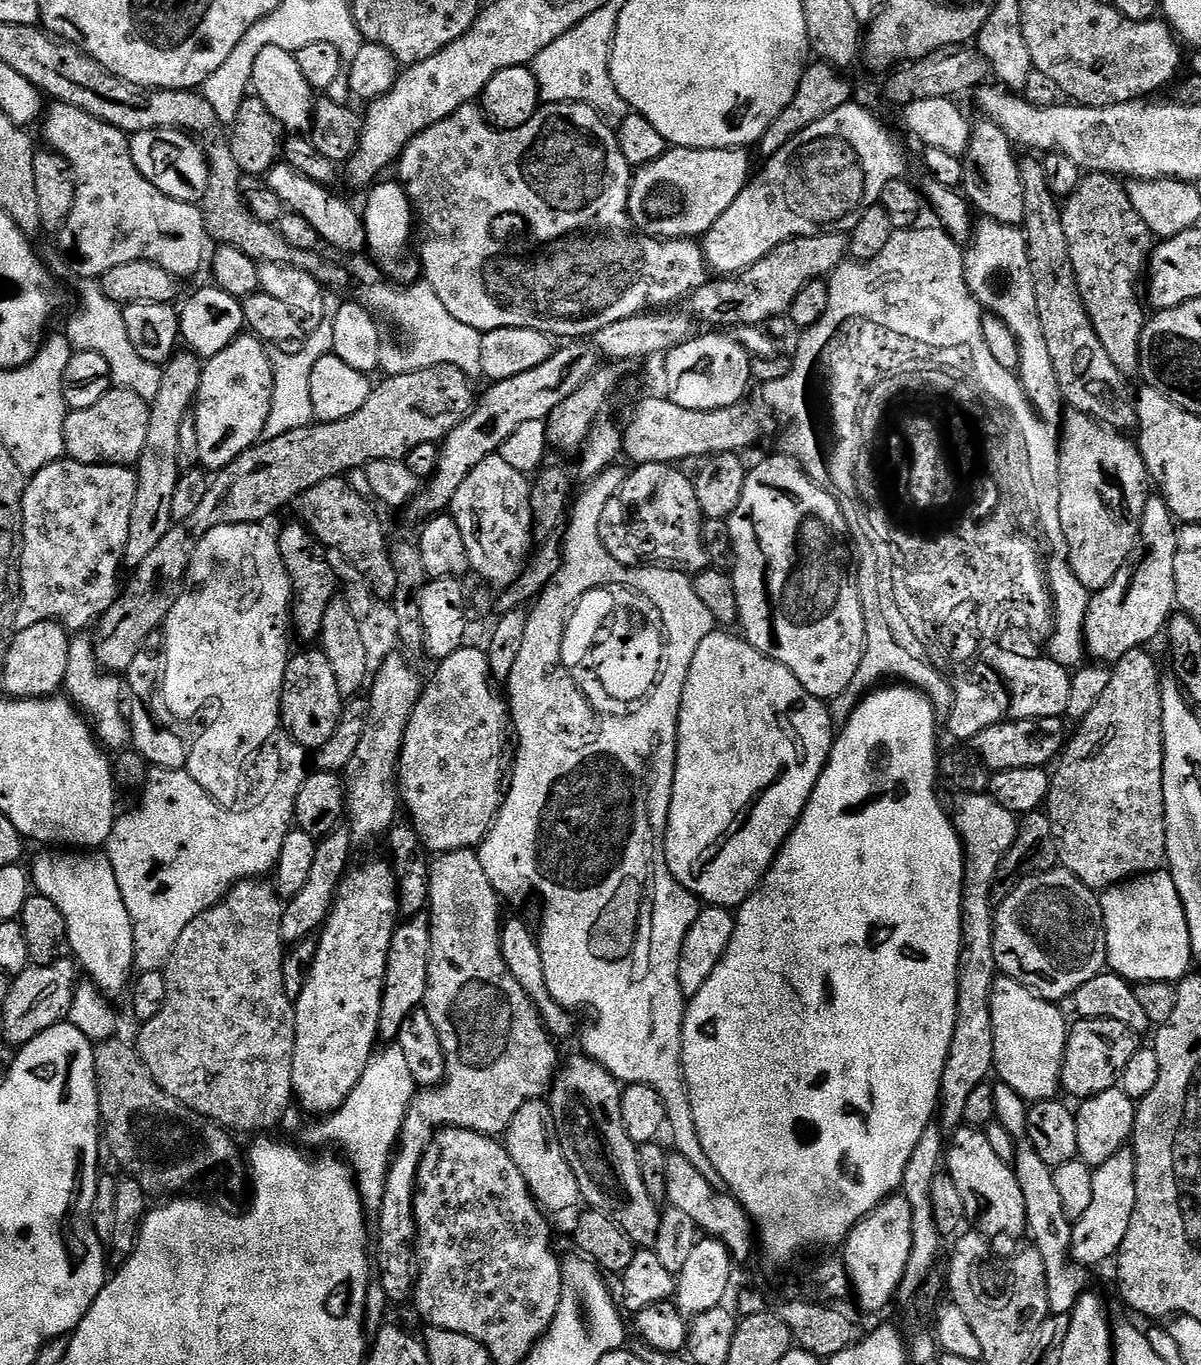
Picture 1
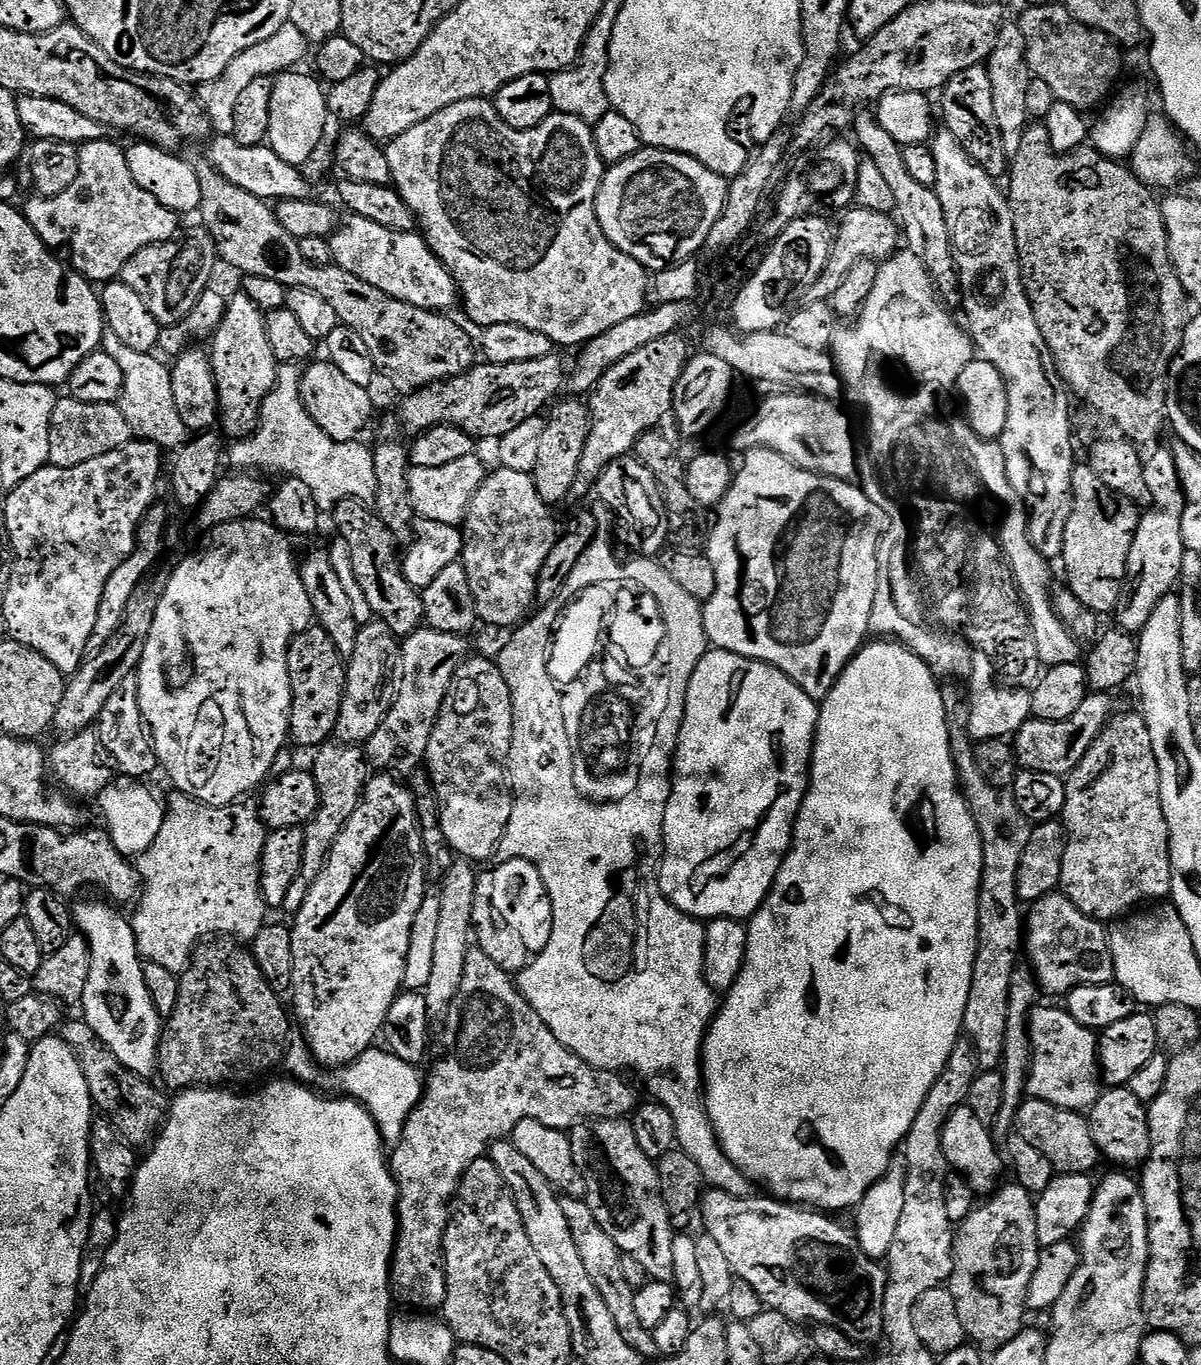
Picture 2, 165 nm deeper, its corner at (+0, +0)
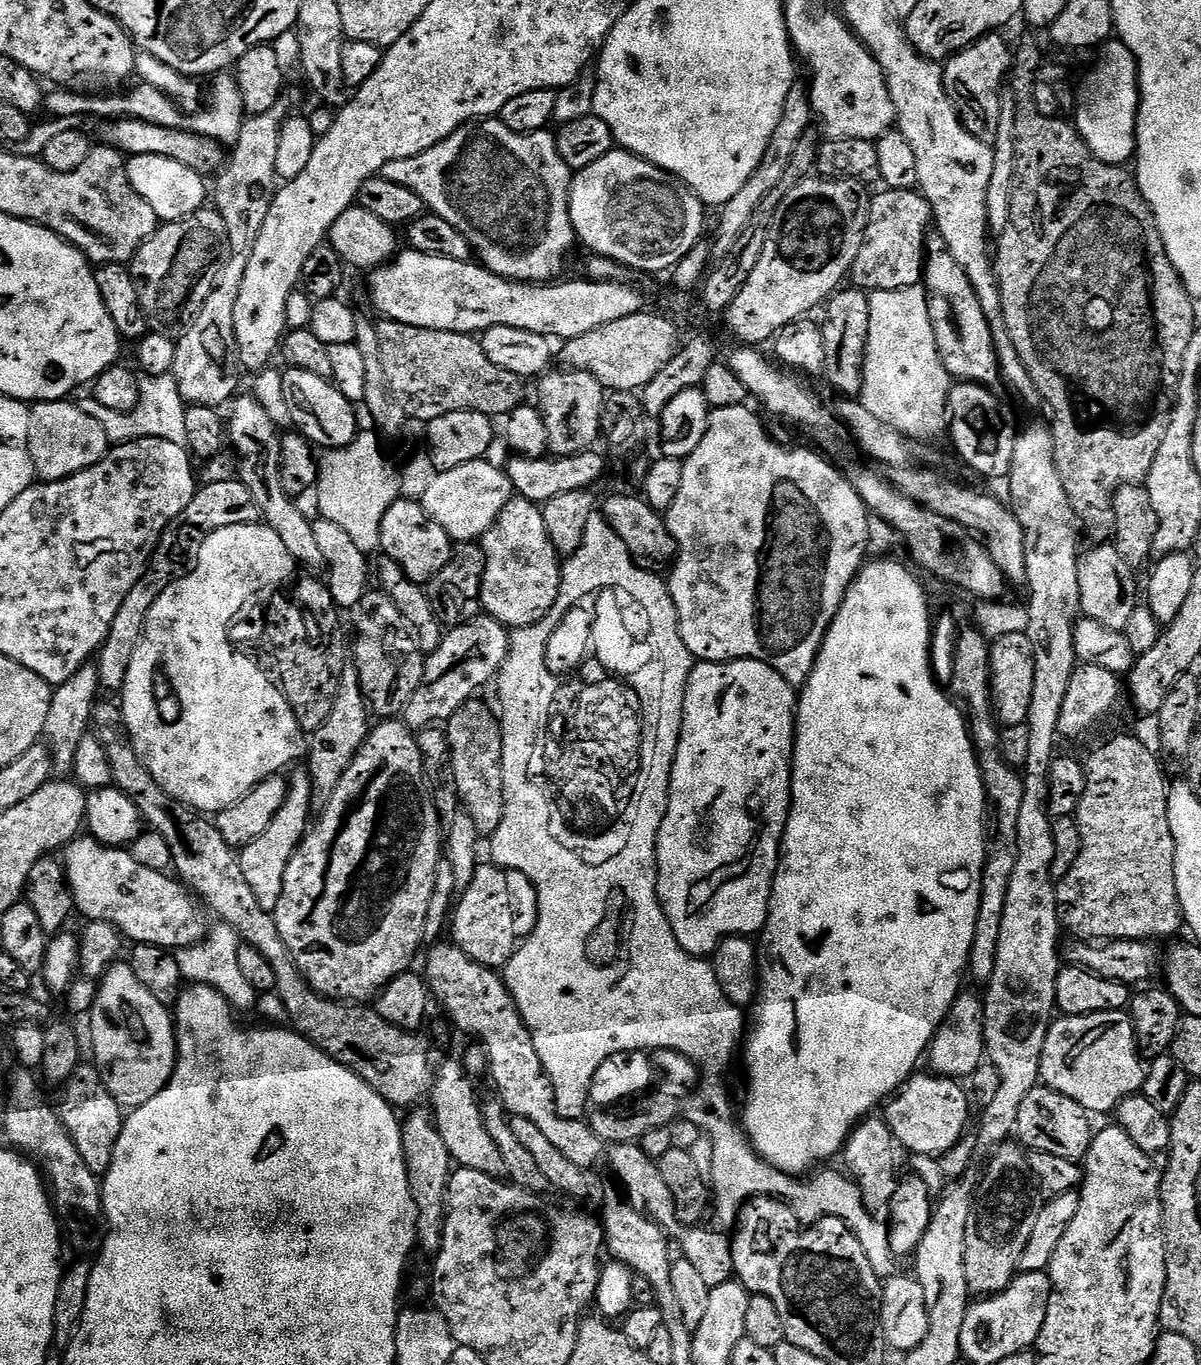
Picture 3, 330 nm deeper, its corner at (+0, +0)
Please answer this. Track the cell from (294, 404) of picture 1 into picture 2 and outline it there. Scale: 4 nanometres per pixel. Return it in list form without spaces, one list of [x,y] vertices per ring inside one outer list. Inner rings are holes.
[[[282,364],[279,365],[276,369],[276,384],[272,388],[272,392],[269,396],[265,398],[262,402],[262,406],[260,407],[260,422],[256,426],[256,431],[252,433],[251,436],[243,439],[237,440],[233,443],[231,447],[227,449],[226,452],[226,460],[227,463],[232,463],[234,467],[233,469],[239,470],[244,474],[264,474],[260,472],[284,472],[285,477],[297,476],[302,482],[306,482],[306,486],[309,487],[311,494],[314,497],[316,503],[322,512],[330,512],[335,509],[337,505],[339,505],[344,500],[357,500],[360,503],[371,503],[376,497],[377,484],[374,482],[374,464],[373,464],[373,456],[372,451],[368,446],[364,446],[359,439],[347,440],[344,443],[338,443],[336,440],[332,440],[329,438],[326,433],[322,432],[318,425],[314,422],[314,418],[310,418],[310,414],[306,410],[306,406],[302,402],[302,398],[300,397],[300,383],[302,382],[302,378],[304,377],[304,368],[298,364]]]

